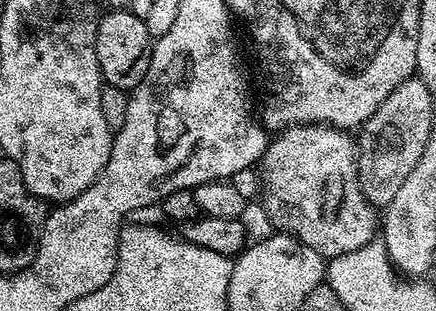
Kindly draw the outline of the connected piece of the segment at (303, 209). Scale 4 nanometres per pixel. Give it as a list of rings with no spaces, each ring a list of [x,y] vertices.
[[[300,123],[298,127],[285,127],[278,132],[268,142],[265,153],[261,160],[261,179],[265,186],[261,191],[261,200],[263,199],[263,211],[276,223],[280,232],[295,235],[302,243],[309,245],[318,255],[322,255],[324,260],[330,261],[338,257],[341,253],[351,253],[353,249],[361,249],[361,245],[372,242],[377,235],[377,211],[371,206],[371,203],[365,197],[365,193],[359,188],[359,170],[355,164],[357,154],[357,143],[354,138],[351,139],[346,130],[338,127],[328,127],[325,123]]]

